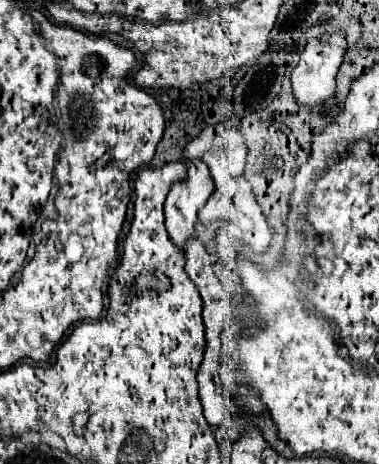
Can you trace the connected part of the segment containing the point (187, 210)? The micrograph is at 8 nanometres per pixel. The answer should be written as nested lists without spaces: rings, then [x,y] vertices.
[[[184,159],[184,163],[188,167],[186,179],[172,183],[164,203],[166,229],[170,233],[170,239],[174,239],[174,243],[180,249],[184,249],[186,239],[194,235],[198,209],[206,203],[206,199],[214,191],[210,171],[200,159],[194,159],[194,161]]]

